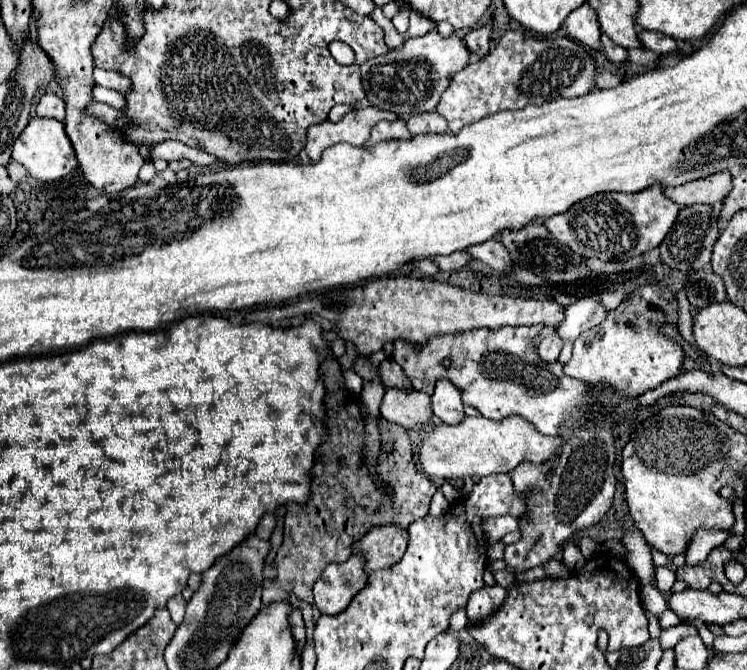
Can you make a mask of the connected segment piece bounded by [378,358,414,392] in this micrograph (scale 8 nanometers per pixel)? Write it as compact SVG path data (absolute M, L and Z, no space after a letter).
M386 358L380 366L378 366L378 376L382 380L382 384L386 388L400 388L404 392L412 392L412 384L408 380L408 376L404 374L402 366L398 366L392 358Z

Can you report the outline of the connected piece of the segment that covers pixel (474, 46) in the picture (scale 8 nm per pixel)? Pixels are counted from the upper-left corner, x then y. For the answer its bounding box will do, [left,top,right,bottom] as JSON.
[464,24,492,58]

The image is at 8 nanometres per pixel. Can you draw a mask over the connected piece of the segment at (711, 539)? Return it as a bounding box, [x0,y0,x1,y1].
[686,530,730,566]

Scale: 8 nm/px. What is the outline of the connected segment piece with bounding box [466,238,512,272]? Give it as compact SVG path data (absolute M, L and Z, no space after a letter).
M492 238L492 240L486 240L486 242L482 242L482 244L474 244L474 246L470 246L466 252L468 252L472 258L482 260L484 264L488 264L490 268L494 268L494 270L498 270L498 272L506 272L508 266L512 264L510 254L506 252L504 244L502 244L500 240L494 240L494 238Z

